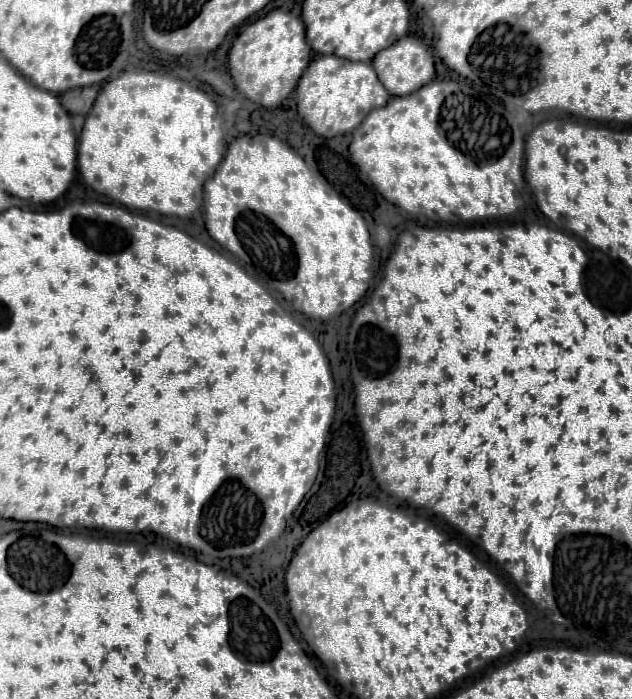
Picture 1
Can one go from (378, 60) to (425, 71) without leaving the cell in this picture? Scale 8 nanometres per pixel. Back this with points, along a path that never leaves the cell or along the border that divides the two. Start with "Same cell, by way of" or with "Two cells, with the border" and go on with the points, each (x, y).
Same cell, by way of (392, 59), (419, 77)

